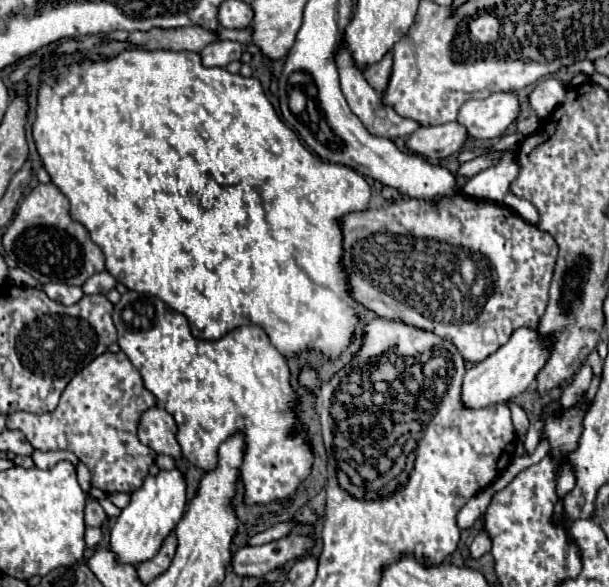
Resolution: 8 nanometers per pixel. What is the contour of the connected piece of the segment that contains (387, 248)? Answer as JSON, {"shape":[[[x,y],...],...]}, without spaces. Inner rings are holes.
{"shape":[[[454,196],[454,198],[442,198],[436,204],[416,200],[416,198],[402,198],[400,202],[392,202],[384,208],[368,208],[364,212],[352,212],[342,218],[342,230],[344,230],[344,256],[342,256],[342,266],[346,268],[348,274],[348,284],[354,294],[354,298],[368,310],[376,312],[382,318],[388,320],[400,320],[404,324],[412,324],[414,328],[420,330],[430,330],[436,336],[452,342],[458,352],[464,356],[466,362],[478,364],[490,354],[494,354],[502,344],[506,344],[516,328],[532,328],[536,330],[540,316],[546,310],[548,304],[548,286],[552,280],[556,256],[558,256],[558,246],[548,236],[548,232],[542,232],[538,226],[524,222],[516,212],[512,212],[506,206],[498,206],[494,202],[486,200],[474,200],[466,196]]]}

